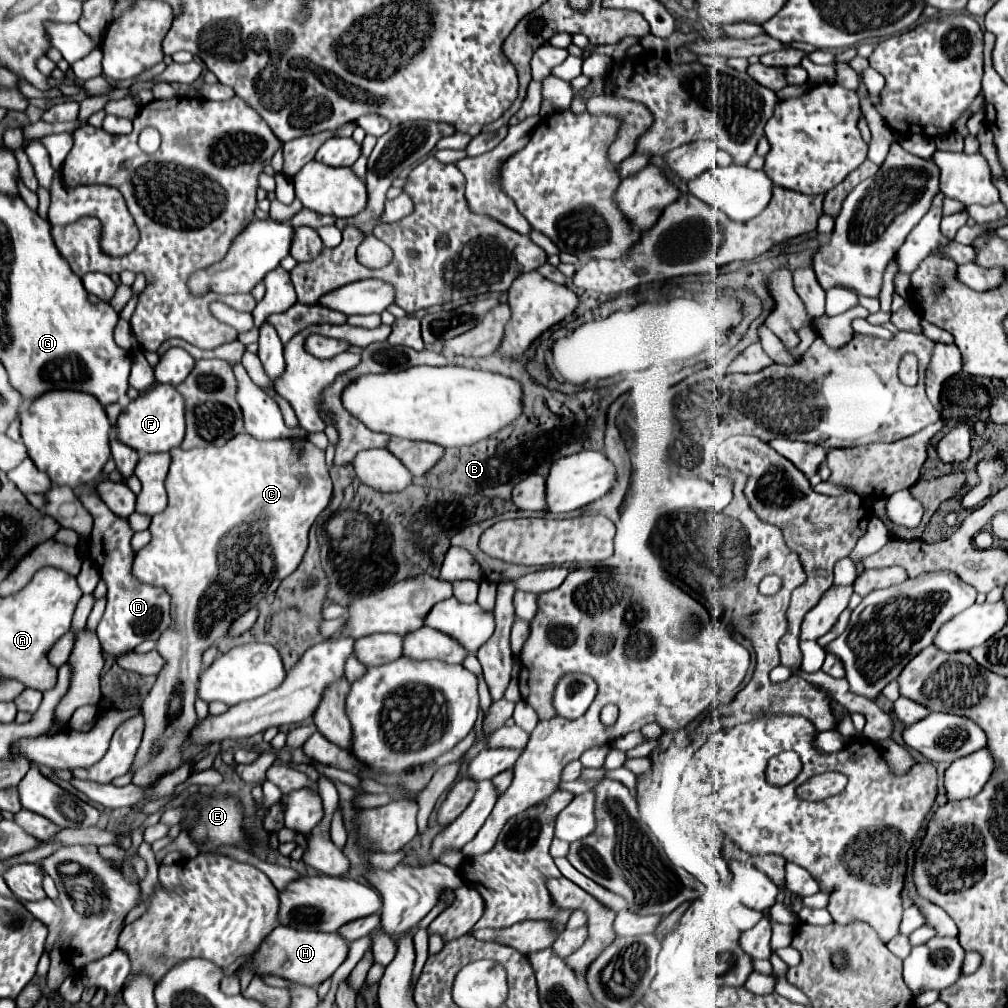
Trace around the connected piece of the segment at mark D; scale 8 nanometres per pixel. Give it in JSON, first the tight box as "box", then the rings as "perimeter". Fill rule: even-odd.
{"box":[73,485,171,657],"perimeter":[[[89,485],[73,489],[83,507],[93,515],[93,533],[91,533],[91,557],[99,565],[101,577],[107,583],[107,609],[97,625],[97,637],[101,641],[103,651],[111,653],[113,657],[125,651],[135,649],[145,639],[157,641],[159,635],[171,625],[169,617],[169,595],[163,587],[151,587],[147,583],[139,583],[131,575],[135,551],[131,549],[131,537],[133,531],[127,523],[127,519],[121,519],[113,515],[101,499],[93,493]]]}

